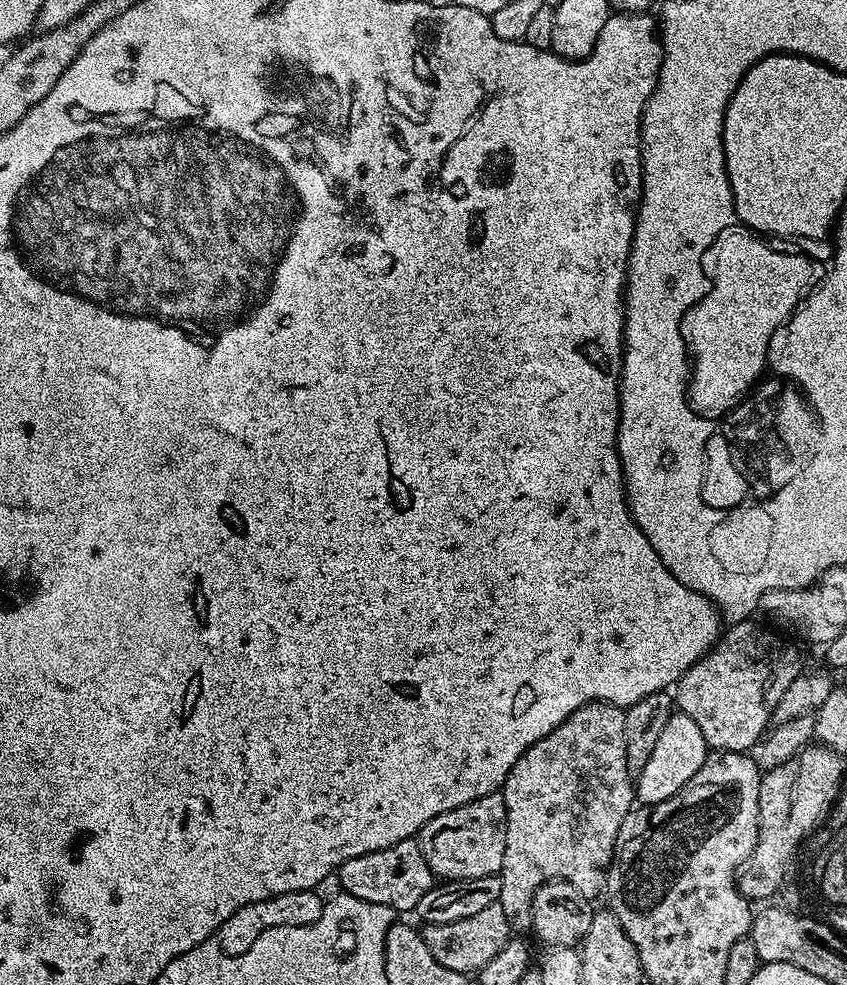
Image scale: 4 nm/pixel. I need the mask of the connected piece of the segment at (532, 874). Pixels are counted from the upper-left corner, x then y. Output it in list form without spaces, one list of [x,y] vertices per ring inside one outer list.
[[[589,702],[574,710],[546,738],[534,742],[514,762],[502,795],[506,802],[506,858],[498,873],[502,882],[500,905],[513,929],[531,929],[532,899],[543,884],[565,880],[589,898],[605,891],[608,868],[616,849],[618,830],[634,807],[634,774],[626,766],[625,709],[607,702]]]

